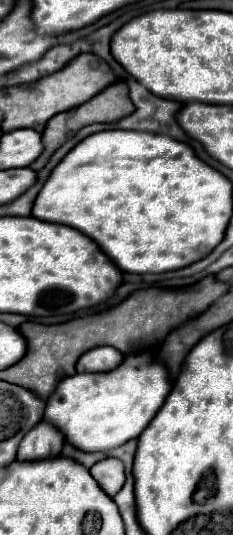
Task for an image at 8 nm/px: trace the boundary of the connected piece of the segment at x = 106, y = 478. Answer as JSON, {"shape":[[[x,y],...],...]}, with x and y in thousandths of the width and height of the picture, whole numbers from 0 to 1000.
{"shape":[[[446,858],[421,862],[395,877],[386,888],[438,907],[438,914],[489,929],[498,918],[515,918],[515,910],[532,907],[532,869],[506,858]]]}

